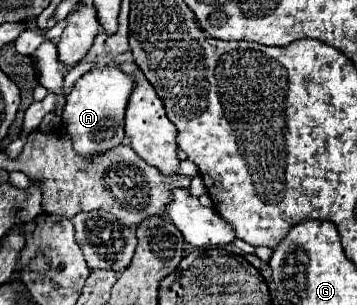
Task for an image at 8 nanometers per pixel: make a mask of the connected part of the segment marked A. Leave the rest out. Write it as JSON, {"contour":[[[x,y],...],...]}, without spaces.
{"contour":[[[107,65],[93,67],[75,83],[71,93],[67,95],[63,123],[69,135],[73,137],[73,147],[77,153],[89,155],[89,153],[109,151],[123,141],[125,107],[129,103],[133,87],[135,87],[135,79],[131,75],[125,75],[121,67],[107,67]]]}

